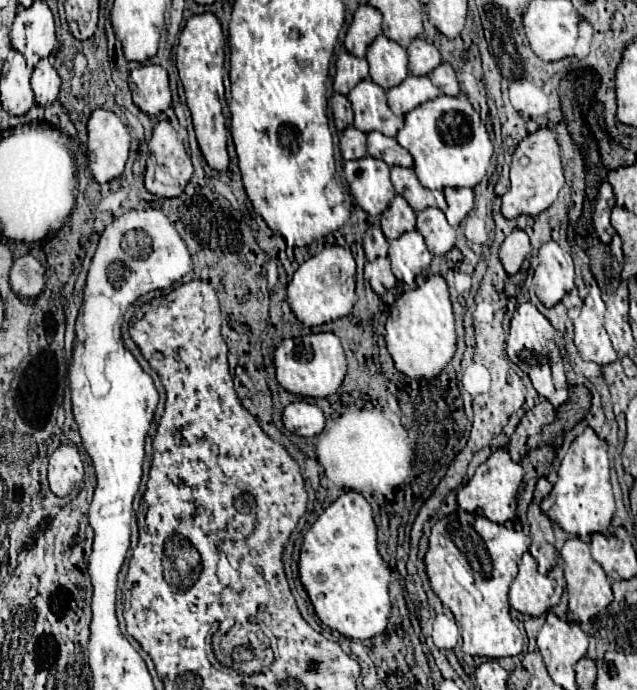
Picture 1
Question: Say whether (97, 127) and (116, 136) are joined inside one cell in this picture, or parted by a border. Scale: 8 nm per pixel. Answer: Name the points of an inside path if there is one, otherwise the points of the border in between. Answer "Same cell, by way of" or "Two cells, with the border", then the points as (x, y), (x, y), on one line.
Same cell, by way of (107, 134)

